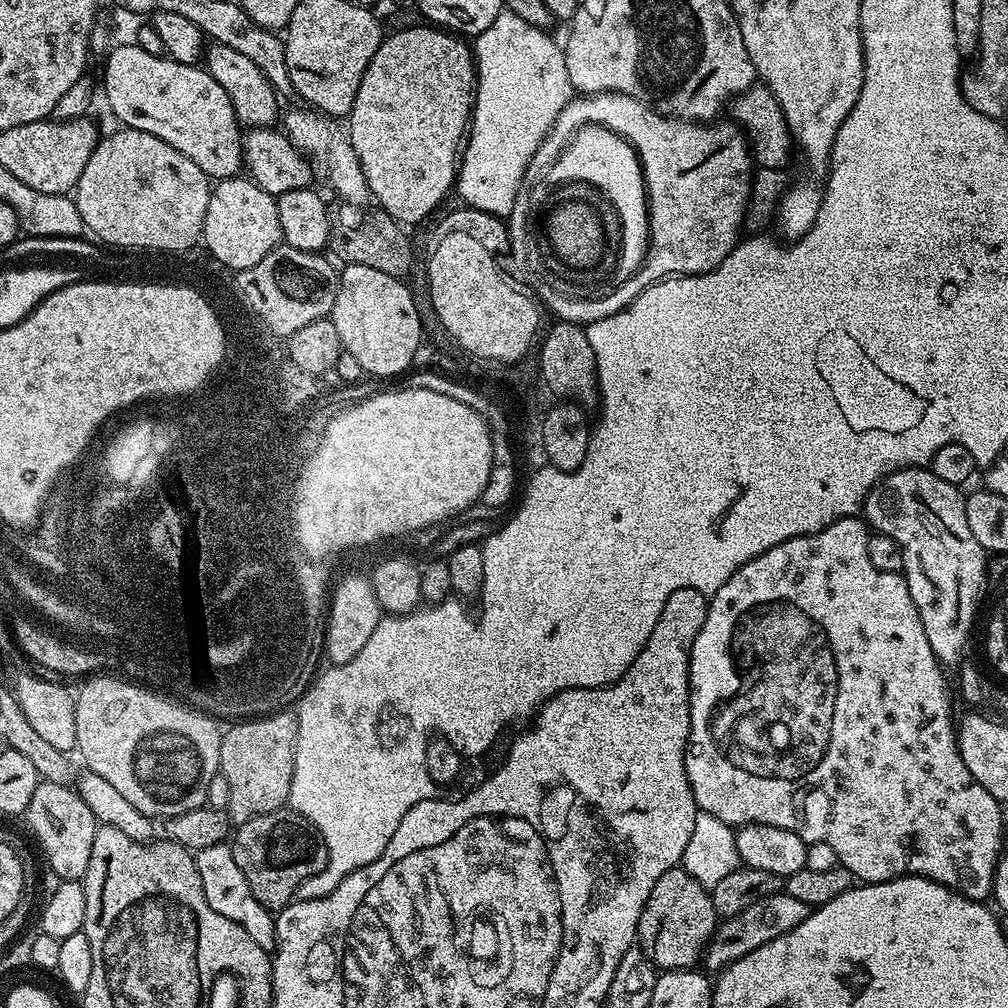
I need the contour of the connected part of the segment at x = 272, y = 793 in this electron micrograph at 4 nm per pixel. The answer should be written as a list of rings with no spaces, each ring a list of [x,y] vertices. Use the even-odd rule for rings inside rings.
[[[280,711],[233,723],[236,725],[223,733],[219,775],[224,776],[226,786],[230,786],[226,811],[233,825],[239,826],[250,818],[274,812],[288,804],[296,757],[296,717],[291,711]]]

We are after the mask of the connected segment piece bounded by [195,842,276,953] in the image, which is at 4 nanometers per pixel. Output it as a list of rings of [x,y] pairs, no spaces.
[[[224,842],[207,846],[197,851],[195,858],[198,874],[202,878],[202,890],[206,890],[206,902],[210,902],[210,906],[218,910],[222,918],[230,918],[230,922],[242,926],[242,930],[250,934],[258,946],[262,946],[262,950],[271,953],[276,946],[275,915],[266,906],[262,906],[258,898],[254,898],[250,882],[246,882],[246,874],[242,874],[242,870],[238,870],[238,862],[234,862],[231,847]]]

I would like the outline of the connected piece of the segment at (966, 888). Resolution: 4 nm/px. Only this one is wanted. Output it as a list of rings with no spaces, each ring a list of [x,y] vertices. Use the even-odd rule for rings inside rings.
[[[854,515],[854,516],[847,516],[847,517],[846,517],[846,518],[842,518],[842,519],[841,519],[841,520],[839,520],[839,521],[838,521],[838,522],[834,522],[834,523],[833,523],[833,524],[831,524],[831,525],[830,525],[830,526],[826,526],[826,527],[825,527],[825,528],[823,528],[823,530],[821,530],[821,531],[820,531],[820,532],[815,532],[815,533],[814,533],[814,534],[810,534],[810,535],[809,535],[809,536],[799,536],[799,537],[798,537],[798,538],[790,538],[790,539],[789,539],[789,540],[787,540],[787,541],[786,541],[786,542],[782,542],[782,543],[781,543],[781,544],[779,544],[779,545],[778,545],[778,546],[774,546],[774,547],[773,547],[773,548],[771,548],[771,549],[770,549],[770,550],[766,550],[766,551],[765,551],[765,552],[763,552],[763,553],[762,553],[762,554],[758,554],[758,558],[754,558],[754,559],[753,559],[753,560],[751,560],[751,561],[750,561],[750,562],[746,562],[746,563],[745,563],[745,564],[743,564],[743,565],[742,565],[742,566],[741,566],[741,567],[740,567],[740,568],[739,568],[739,570],[738,570],[738,571],[736,571],[736,573],[734,573],[734,574],[733,574],[733,575],[732,575],[732,576],[731,576],[731,577],[730,577],[730,579],[728,579],[728,580],[727,580],[727,582],[725,582],[725,583],[724,583],[724,585],[723,585],[723,586],[722,586],[722,587],[721,587],[721,588],[719,588],[719,589],[718,589],[718,590],[717,590],[717,591],[716,591],[716,592],[714,592],[714,593],[711,593],[711,596],[710,596],[710,599],[709,599],[709,602],[708,602],[708,613],[707,613],[707,614],[706,614],[706,622],[702,622],[702,630],[698,630],[698,638],[694,638],[694,646],[693,646],[693,647],[692,647],[692,661],[691,661],[691,662],[690,662],[690,670],[689,670],[689,671],[688,671],[688,690],[689,690],[689,692],[690,692],[690,718],[691,718],[691,719],[692,719],[692,733],[691,733],[691,734],[690,734],[690,735],[688,735],[688,748],[687,748],[687,749],[686,749],[686,750],[685,750],[685,751],[684,751],[684,765],[685,765],[685,766],[686,766],[686,778],[687,778],[687,779],[688,779],[688,785],[689,785],[689,786],[690,786],[690,790],[691,790],[691,791],[692,791],[692,793],[693,793],[693,794],[694,794],[694,798],[695,798],[695,799],[696,799],[696,806],[697,806],[697,809],[699,809],[699,811],[701,811],[701,812],[709,812],[709,814],[710,814],[710,815],[713,815],[713,816],[714,816],[714,818],[718,818],[718,819],[720,819],[720,820],[721,820],[721,821],[722,821],[722,822],[724,822],[724,823],[726,823],[726,824],[728,824],[728,825],[731,825],[731,826],[743,826],[743,825],[745,825],[745,824],[769,824],[769,825],[770,825],[770,826],[778,826],[778,827],[779,827],[779,828],[781,828],[781,829],[782,829],[782,830],[790,830],[790,831],[791,831],[791,832],[793,832],[793,833],[794,833],[794,834],[798,834],[798,838],[802,838],[802,839],[803,839],[803,840],[804,840],[804,843],[805,843],[805,844],[807,844],[807,845],[810,845],[810,844],[813,844],[813,843],[814,843],[814,842],[826,842],[826,846],[831,846],[831,847],[832,847],[832,848],[833,848],[833,849],[834,849],[834,854],[838,854],[838,858],[839,858],[839,859],[840,859],[840,862],[839,862],[839,867],[841,867],[841,868],[845,868],[845,869],[846,869],[846,870],[850,870],[850,871],[851,871],[851,872],[852,872],[852,875],[853,875],[853,877],[855,877],[855,879],[856,879],[856,880],[857,880],[857,881],[860,881],[860,882],[863,882],[863,883],[866,883],[866,884],[881,884],[881,883],[882,883],[882,882],[886,882],[886,881],[887,881],[887,880],[893,880],[893,879],[894,879],[894,878],[898,878],[898,877],[899,877],[899,876],[929,876],[929,878],[931,878],[931,879],[932,879],[932,880],[933,880],[933,881],[934,881],[934,882],[938,882],[938,883],[939,883],[939,884],[945,884],[945,885],[946,885],[946,887],[948,887],[948,888],[951,888],[951,889],[952,889],[952,891],[954,891],[954,892],[961,892],[961,894],[962,894],[962,895],[964,895],[964,897],[966,897],[966,898],[967,898],[967,899],[968,899],[968,900],[979,900],[979,901],[981,901],[981,902],[984,902],[984,901],[987,901],[987,900],[988,900],[988,899],[989,899],[989,897],[991,897],[991,895],[992,895],[992,883],[993,883],[993,882],[994,882],[994,872],[995,872],[995,866],[996,866],[996,864],[997,864],[997,863],[998,863],[998,862],[999,862],[999,860],[1000,860],[1000,858],[1001,858],[1001,855],[1002,855],[1002,849],[1003,849],[1003,848],[1004,848],[1004,847],[1002,847],[1002,846],[1003,846],[1003,844],[1004,844],[1004,816],[1003,816],[1003,814],[1002,814],[1002,813],[1000,813],[1000,808],[1002,808],[1002,804],[1001,804],[1001,801],[998,801],[998,800],[996,800],[996,799],[994,799],[994,797],[992,797],[992,796],[991,796],[991,794],[990,794],[990,793],[988,793],[988,792],[987,792],[987,790],[986,790],[986,789],[984,789],[984,787],[983,787],[983,786],[982,786],[982,785],[980,785],[980,784],[979,784],[979,783],[978,783],[978,782],[977,782],[977,780],[975,780],[975,779],[974,779],[974,778],[973,778],[973,777],[972,777],[972,775],[971,775],[971,774],[970,774],[970,770],[969,770],[969,769],[968,769],[968,767],[967,767],[967,766],[966,766],[966,762],[964,762],[964,761],[963,761],[963,756],[962,756],[962,754],[961,754],[961,753],[960,753],[960,747],[959,747],[959,746],[958,746],[958,742],[957,742],[957,741],[956,741],[956,737],[957,737],[957,735],[958,735],[958,728],[957,728],[957,725],[956,725],[956,724],[955,724],[955,723],[954,723],[954,716],[953,716],[953,720],[952,720],[952,692],[951,692],[951,690],[950,690],[950,689],[948,689],[948,680],[947,680],[947,678],[946,678],[946,677],[944,677],[944,672],[945,672],[945,669],[944,669],[944,668],[943,668],[943,667],[942,667],[942,665],[941,665],[941,662],[940,662],[940,660],[939,660],[939,659],[938,659],[938,658],[937,658],[937,656],[936,656],[936,655],[935,655],[935,654],[934,654],[934,650],[932,650],[932,649],[931,649],[931,648],[930,648],[930,638],[926,638],[926,630],[922,630],[922,618],[918,618],[918,610],[917,610],[917,609],[916,609],[916,607],[915,607],[915,606],[914,606],[914,598],[910,598],[910,590],[909,590],[909,589],[908,589],[908,584],[907,584],[907,583],[906,583],[906,581],[904,581],[904,577],[903,577],[903,575],[901,575],[901,573],[898,573],[898,572],[883,572],[883,571],[882,571],[882,570],[878,570],[878,569],[877,569],[877,568],[876,568],[876,567],[875,567],[875,566],[874,566],[874,562],[870,562],[870,554],[866,554],[866,546],[867,546],[867,545],[868,545],[868,537],[869,537],[869,535],[870,535],[870,529],[869,529],[869,527],[868,527],[868,525],[867,525],[867,523],[865,523],[865,521],[864,521],[864,520],[863,520],[863,519],[861,519],[861,517],[860,517],[860,516],[859,516],[859,515]]]

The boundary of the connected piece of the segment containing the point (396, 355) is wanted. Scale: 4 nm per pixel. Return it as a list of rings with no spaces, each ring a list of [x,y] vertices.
[[[345,264],[339,269],[338,294],[330,318],[338,330],[340,347],[354,354],[365,373],[371,376],[396,376],[409,371],[408,359],[415,344],[422,340],[420,312],[403,279],[382,274],[370,266]]]

